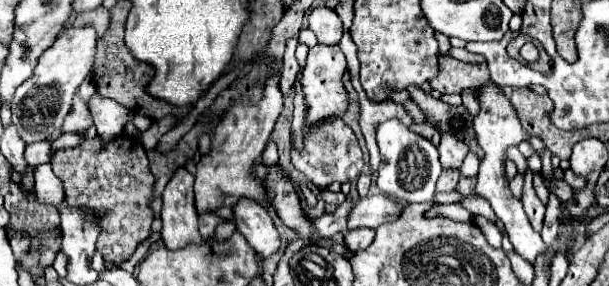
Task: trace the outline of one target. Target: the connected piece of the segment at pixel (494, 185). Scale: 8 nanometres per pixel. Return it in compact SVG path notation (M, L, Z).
M495 83L481 85L481 87L477 89L477 101L479 101L479 107L481 107L481 109L479 109L479 113L475 115L475 119L473 119L473 127L475 127L475 133L477 133L477 141L479 141L481 149L485 151L485 159L481 161L481 169L479 169L479 175L477 175L475 195L479 195L479 197L483 197L483 199L487 199L487 201L491 203L495 215L503 221L505 231L507 231L507 235L509 235L509 239L511 239L515 251L517 251L523 259L527 259L529 263L533 263L535 257L537 257L541 251L547 249L547 245L541 241L541 235L531 229L529 219L527 219L527 215L525 215L525 211L523 211L521 201L515 199L513 193L509 191L509 179L505 177L505 161L507 161L505 151L507 151L509 147L519 145L521 141L527 141L527 143L535 145L537 151L541 151L545 145L543 145L541 139L529 135L529 133L523 129L523 125L521 125L521 121L519 121L519 117L517 117L517 111L515 111L513 105L511 105L511 101L505 97L503 89L497 87Z

